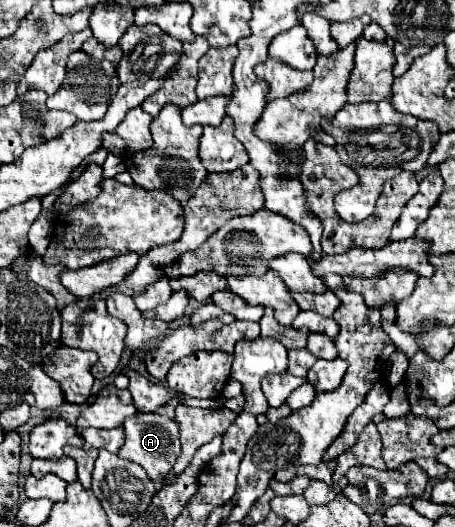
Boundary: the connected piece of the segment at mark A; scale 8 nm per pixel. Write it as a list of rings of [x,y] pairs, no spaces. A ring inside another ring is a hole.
[[[138,412],[132,418],[126,418],[122,428],[126,432],[126,442],[118,450],[118,456],[140,464],[146,470],[146,474],[150,476],[150,480],[160,486],[162,480],[164,480],[164,476],[172,470],[176,458],[180,456],[178,424],[174,420],[170,420],[168,416],[160,416],[160,414],[140,414]]]

